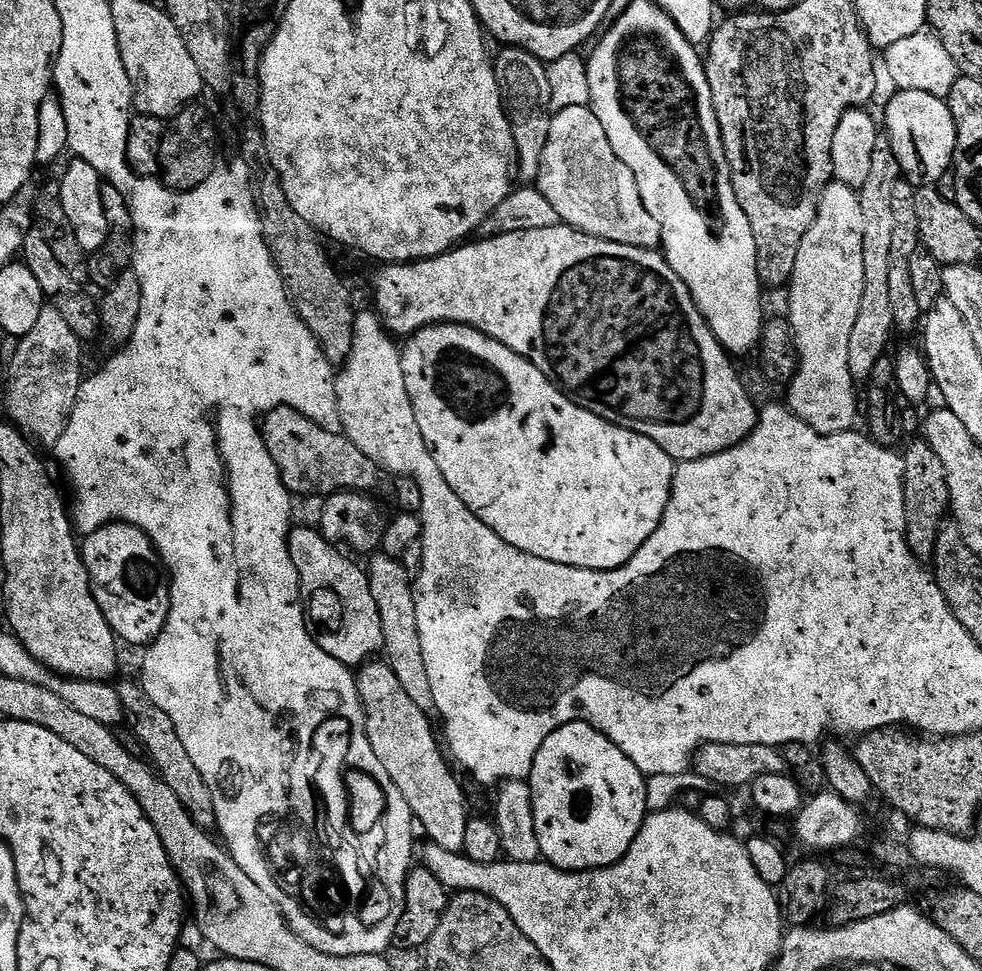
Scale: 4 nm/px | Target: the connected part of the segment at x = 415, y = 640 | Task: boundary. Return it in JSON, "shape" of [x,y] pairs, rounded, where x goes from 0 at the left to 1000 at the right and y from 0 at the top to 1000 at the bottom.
{"shape":[[[383,571],[373,581],[375,600],[379,604],[382,619],[385,620],[386,632],[391,649],[391,666],[395,671],[394,683],[399,685],[409,711],[418,715],[418,720],[431,733],[439,734],[444,728],[442,711],[438,706],[438,694],[434,692],[434,678],[430,676],[430,657],[426,651],[426,624],[421,594],[404,574]]]}

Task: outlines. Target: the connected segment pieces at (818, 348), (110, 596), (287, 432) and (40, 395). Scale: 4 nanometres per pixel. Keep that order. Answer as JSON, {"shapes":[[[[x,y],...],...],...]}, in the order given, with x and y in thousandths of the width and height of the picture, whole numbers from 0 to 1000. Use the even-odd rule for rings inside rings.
{"shapes":[[[[854,187],[844,189],[835,205],[829,233],[825,233],[821,245],[817,245],[813,270],[800,297],[802,317],[807,320],[804,333],[815,360],[815,380],[801,396],[800,416],[817,435],[839,449],[867,445],[873,440],[872,404],[868,401],[870,392],[866,385],[866,344],[870,341],[874,319],[878,319],[878,299],[882,290],[882,270],[878,270],[879,240],[875,197]]],[[[109,540],[104,542],[100,546],[89,549],[84,556],[84,572],[86,575],[86,582],[90,588],[90,594],[94,596],[94,604],[98,612],[98,619],[100,620],[102,627],[104,628],[106,635],[116,650],[118,650],[119,656],[123,660],[126,659],[130,663],[147,663],[146,665],[154,664],[155,660],[162,659],[163,652],[166,651],[169,641],[171,640],[171,633],[175,628],[175,602],[173,600],[173,590],[170,585],[167,584],[167,577],[160,567],[159,560],[151,553],[148,548],[141,542],[135,540]]],[[[288,416],[285,420],[273,424],[267,433],[267,444],[271,461],[275,463],[275,472],[279,472],[279,480],[283,480],[287,496],[298,512],[326,511],[325,513],[333,513],[342,507],[375,509],[380,506],[378,503],[382,501],[383,489],[385,489],[383,477],[377,472],[373,472],[373,468],[369,468],[369,463],[365,463],[365,459],[360,459],[360,455],[356,455],[353,448],[337,441],[328,440],[323,434],[308,426],[304,419]]],[[[46,315],[43,319],[43,323],[39,327],[39,336],[35,336],[35,340],[31,340],[31,344],[19,347],[18,353],[20,354],[16,358],[16,364],[12,367],[12,401],[8,404],[8,428],[7,432],[11,436],[15,437],[30,453],[34,455],[42,455],[41,453],[46,453],[49,459],[55,459],[63,451],[63,447],[67,443],[67,439],[71,435],[71,430],[75,426],[75,418],[79,414],[79,402],[82,395],[86,394],[88,390],[88,382],[86,383],[86,358],[87,355],[81,350],[79,344],[71,338],[67,327],[63,327],[63,323],[59,321],[57,317],[52,315]]]]}

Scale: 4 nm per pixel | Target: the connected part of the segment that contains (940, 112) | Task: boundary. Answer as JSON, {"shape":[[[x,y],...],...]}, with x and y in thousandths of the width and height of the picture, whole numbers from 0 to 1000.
{"shape":[[[939,93],[926,95],[913,94],[910,102],[904,106],[904,136],[902,143],[908,147],[910,159],[916,168],[918,178],[930,185],[933,192],[951,192],[961,180],[967,177],[974,160],[974,127],[969,120],[969,112],[958,100],[951,97],[939,97]]]}

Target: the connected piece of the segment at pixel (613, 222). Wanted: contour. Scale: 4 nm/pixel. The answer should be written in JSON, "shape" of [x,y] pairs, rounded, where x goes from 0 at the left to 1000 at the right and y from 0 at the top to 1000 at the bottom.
{"shape":[[[580,109],[563,118],[560,142],[556,142],[556,154],[552,154],[548,193],[552,200],[556,200],[564,216],[568,216],[571,228],[577,234],[621,249],[633,249],[637,253],[665,257],[673,254],[672,231],[662,225],[662,216],[658,216],[654,208],[654,200],[642,171],[625,159],[625,150],[621,150],[621,142],[617,142],[617,134],[613,134],[613,126],[609,126],[602,110]]]}

